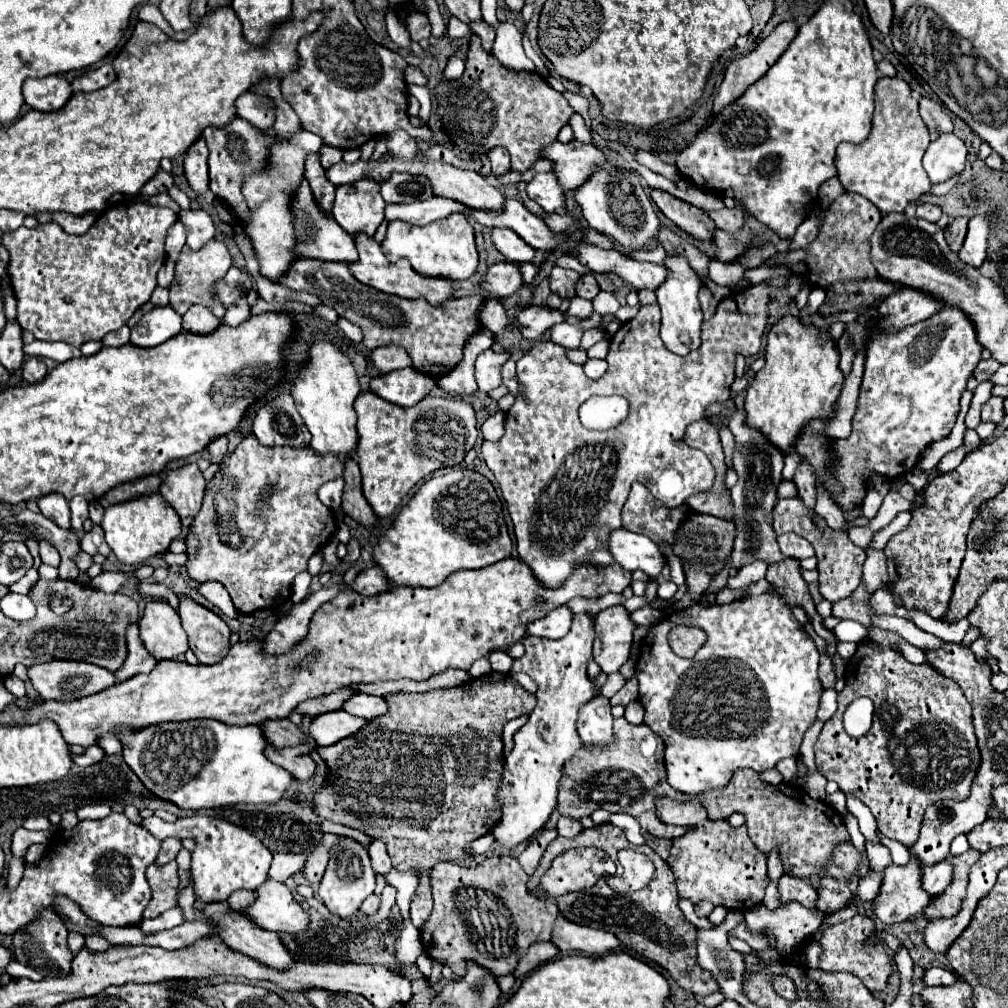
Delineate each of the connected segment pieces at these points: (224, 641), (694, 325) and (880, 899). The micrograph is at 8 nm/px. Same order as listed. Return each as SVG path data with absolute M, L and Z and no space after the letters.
M187 597L181 599L179 617L189 637L189 649L199 657L199 663L219 663L227 655L231 631L221 617Z
M667 255L663 261L663 267L667 269L667 277L665 281L657 287L657 303L661 307L661 339L665 343L665 347L669 351L673 351L675 355L687 355L689 351L695 351L701 343L701 323L703 323L703 313L697 301L697 293L701 289L701 285L706 286L711 291L717 302L721 302L725 297L729 297L731 291L717 285L709 277L701 279L699 275L695 275L695 271L689 267L687 259L683 255Z
M913 857L909 865L897 867L887 865L883 869L881 889L873 901L873 913L885 925L901 923L911 919L917 911L925 909L929 903L929 895L919 889L921 863Z

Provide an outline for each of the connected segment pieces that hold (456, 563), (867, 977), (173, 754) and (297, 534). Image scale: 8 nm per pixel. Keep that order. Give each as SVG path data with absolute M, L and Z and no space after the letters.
M453 467L445 475L437 475L423 483L409 503L399 511L393 525L379 537L373 549L373 561L383 569L383 575L401 587L437 587L455 571L481 569L511 555L511 537L501 511L501 501L487 477L475 469Z
M855 915L847 921L841 921L841 923L835 923L831 927L825 927L825 929L817 929L813 931L813 939L819 941L819 945L823 945L823 951L819 955L819 969L825 971L825 973L833 973L833 971L849 971L853 975L857 975L865 987L871 991L871 993L877 993L877 991L883 991L887 987L887 979L889 975L893 973L893 967L891 967L891 959L885 951L885 947L871 947L871 945L883 945L879 939L875 939L871 943L871 937L877 933L877 927L875 927L875 921L869 919L867 915Z
M213 719L199 721L171 721L149 725L137 731L129 731L119 735L123 745L123 759L133 769L133 773L141 779L141 783L159 799L175 803L179 809L219 809L227 805L239 803L277 803L287 787L293 783L293 777L281 767L273 765L265 755L267 741L263 741L261 729L257 725L237 727L223 725Z
M253 433L243 437L235 451L223 459L213 479L207 481L201 511L193 517L191 531L185 537L189 557L185 565L187 575L197 583L223 583L235 609L241 613L279 609L291 597L291 583L295 575L307 571L309 557L319 549L319 545L323 547L329 539L333 539L337 531L335 515L319 501L317 489L323 483L341 477L341 473L343 461L331 453L317 455L311 447L265 447Z

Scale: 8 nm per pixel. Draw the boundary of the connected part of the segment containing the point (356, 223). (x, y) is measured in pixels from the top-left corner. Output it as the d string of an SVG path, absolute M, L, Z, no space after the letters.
M359 179L351 185L339 185L333 203L333 219L349 235L375 235L385 217L385 201L379 185L371 179Z

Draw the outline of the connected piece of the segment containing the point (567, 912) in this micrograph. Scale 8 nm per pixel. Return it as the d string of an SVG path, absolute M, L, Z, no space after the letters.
M643 847L643 853L653 853L653 865L655 865L655 875L653 875L653 885L645 891L637 891L631 895L619 895L607 887L607 883L601 879L597 881L589 891L575 891L567 893L563 897L557 897L557 907L559 915L565 919L587 925L593 929L603 929L611 931L625 947L637 951L639 955L647 957L649 961L657 963L659 967L667 969L669 975L687 991L705 997L713 991L719 991L719 985L711 975L699 971L695 967L695 925L691 925L685 915L679 909L679 895L675 887L675 877L669 865L649 847Z

